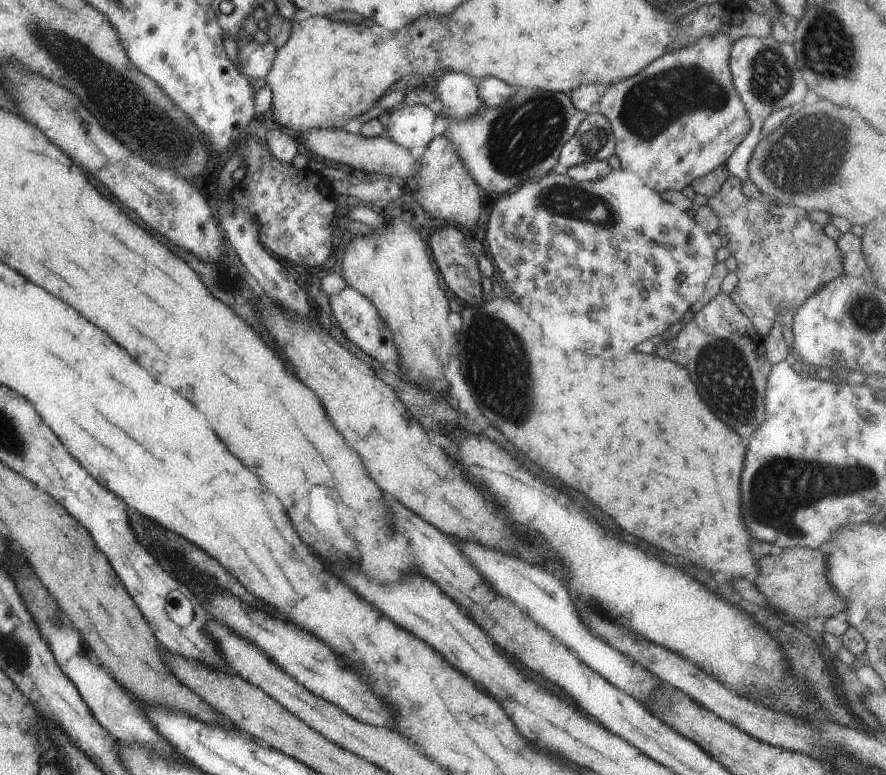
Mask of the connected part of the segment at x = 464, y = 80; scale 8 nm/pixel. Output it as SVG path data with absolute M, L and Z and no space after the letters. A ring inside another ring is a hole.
M448 70L431 84L439 99L436 116L445 118L468 118L478 114L485 105L478 96L478 80L461 72Z

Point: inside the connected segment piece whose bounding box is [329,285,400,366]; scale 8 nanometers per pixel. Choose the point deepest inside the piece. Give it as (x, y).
(358, 318)

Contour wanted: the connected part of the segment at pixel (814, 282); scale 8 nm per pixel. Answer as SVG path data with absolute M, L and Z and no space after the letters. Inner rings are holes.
M729 175L720 192L709 198L707 204L720 220L717 234L723 246L737 262L738 282L730 296L763 339L779 321L783 310L794 311L823 285L844 274L844 258L837 241L830 238L820 224L804 222L804 226L798 224L794 230L780 228L778 222L766 222L755 209L758 200L746 198L742 185L742 180Z

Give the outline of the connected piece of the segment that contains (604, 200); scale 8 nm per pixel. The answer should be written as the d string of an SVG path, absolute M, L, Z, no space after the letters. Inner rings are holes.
M622 168L612 169L610 174L604 175L604 178L593 181L578 182L566 174L548 172L540 179L522 183L511 192L502 195L502 198L496 202L494 210L490 213L486 236L488 253L494 258L502 280L512 290L512 294L518 294L518 298L515 296L516 301L520 306L524 306L524 310L532 316L532 320L540 322L544 334L556 344L560 344L564 350L582 350L586 354L602 356L602 358L622 358L624 354L632 352L638 342L650 336L661 335L670 324L687 319L691 313L691 306L702 296L706 281L712 276L713 267L716 264L717 250L712 246L710 235L694 221L693 213L680 210L674 204L663 200L660 193L644 184L637 174ZM600 210L604 210L606 216L600 220L598 216L594 216L592 220L592 214L598 214Z

